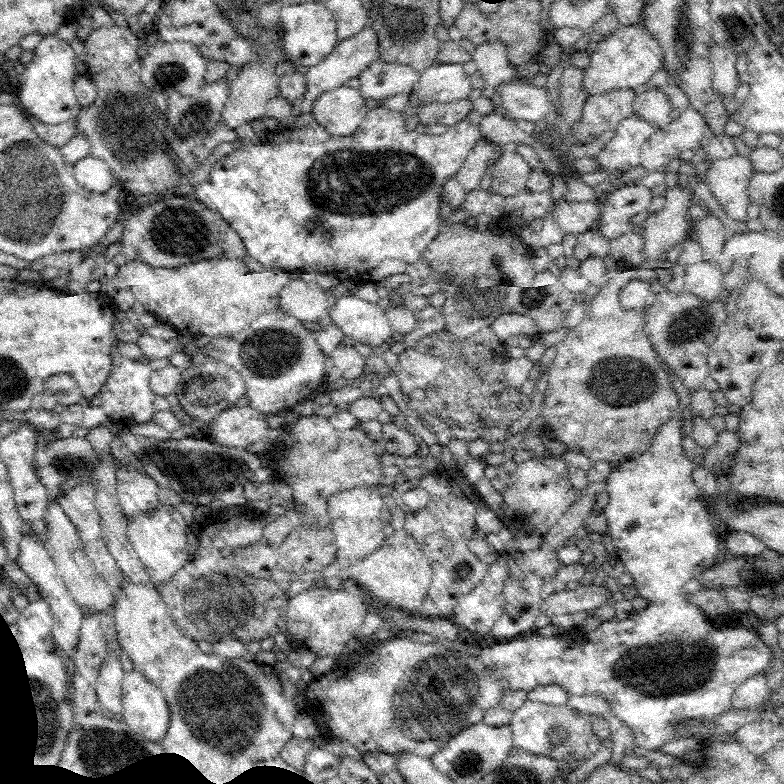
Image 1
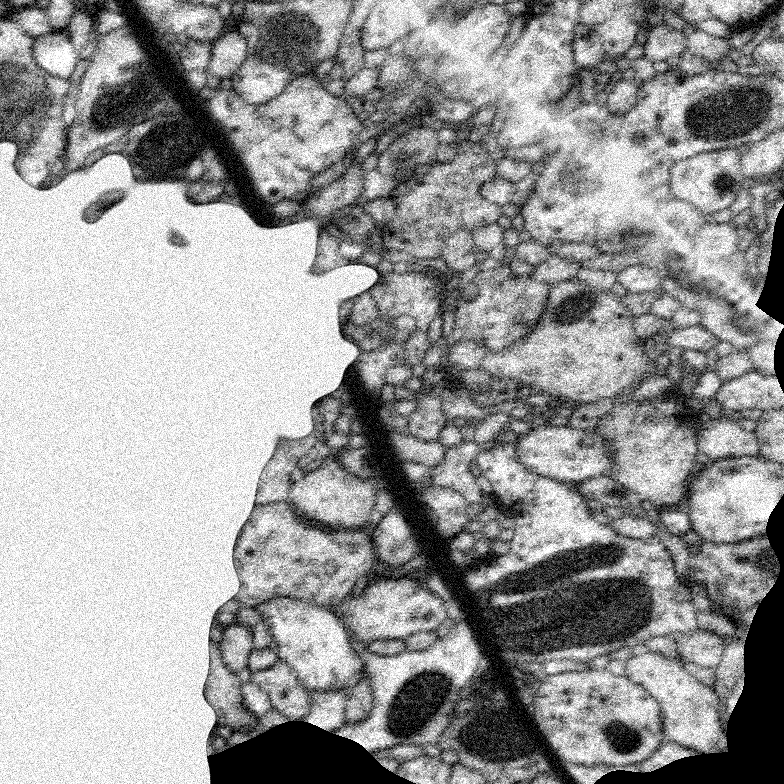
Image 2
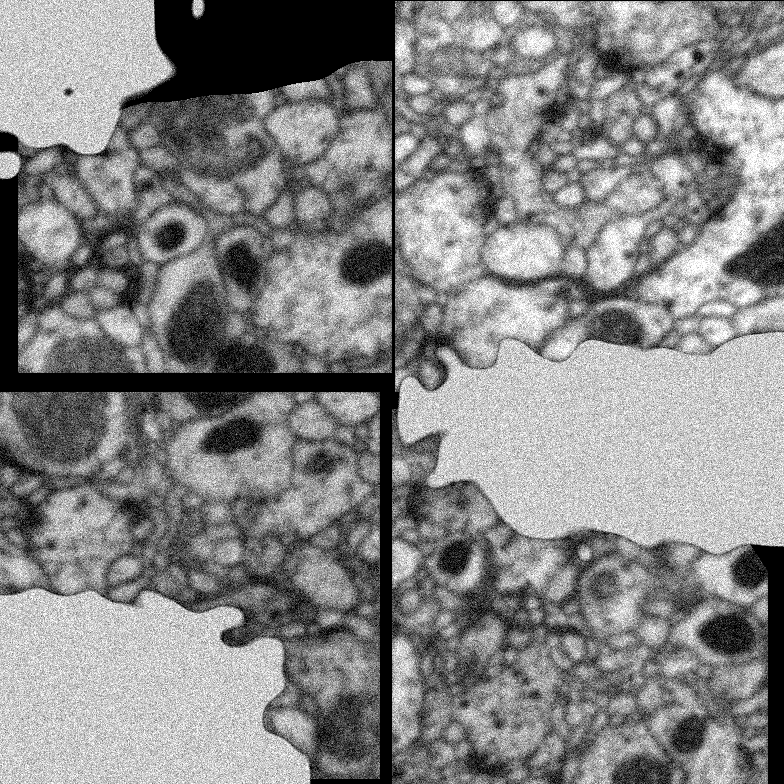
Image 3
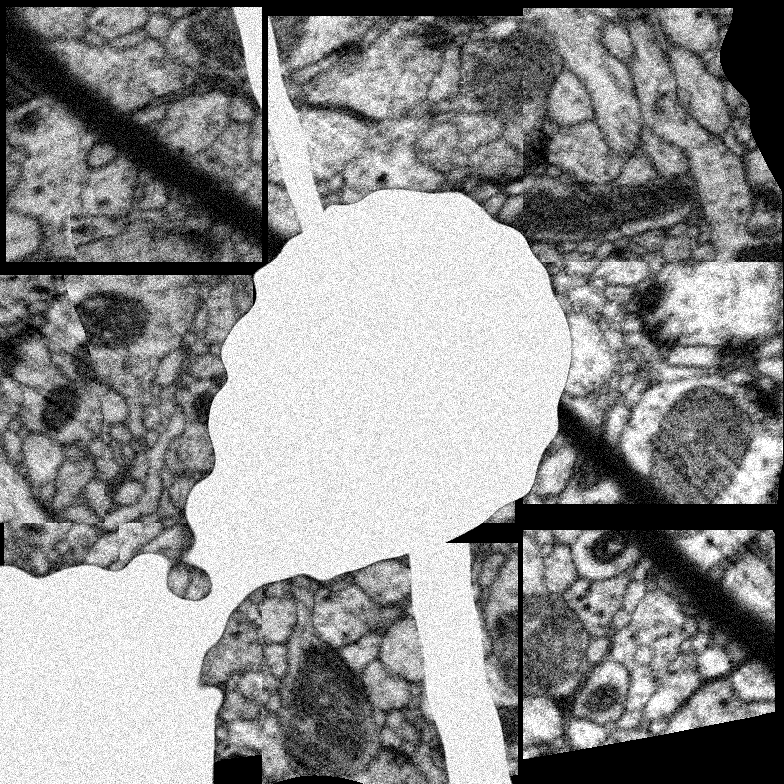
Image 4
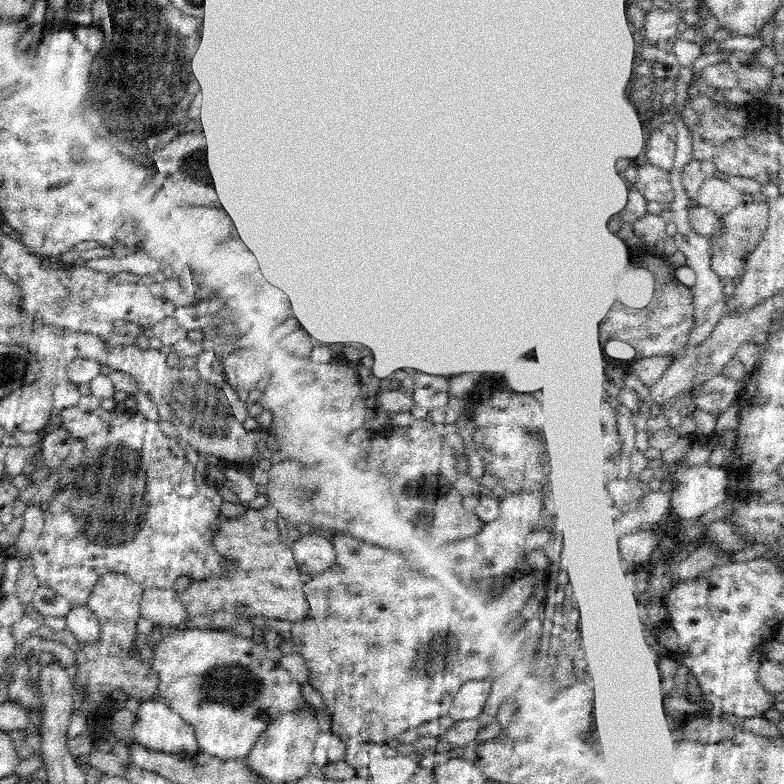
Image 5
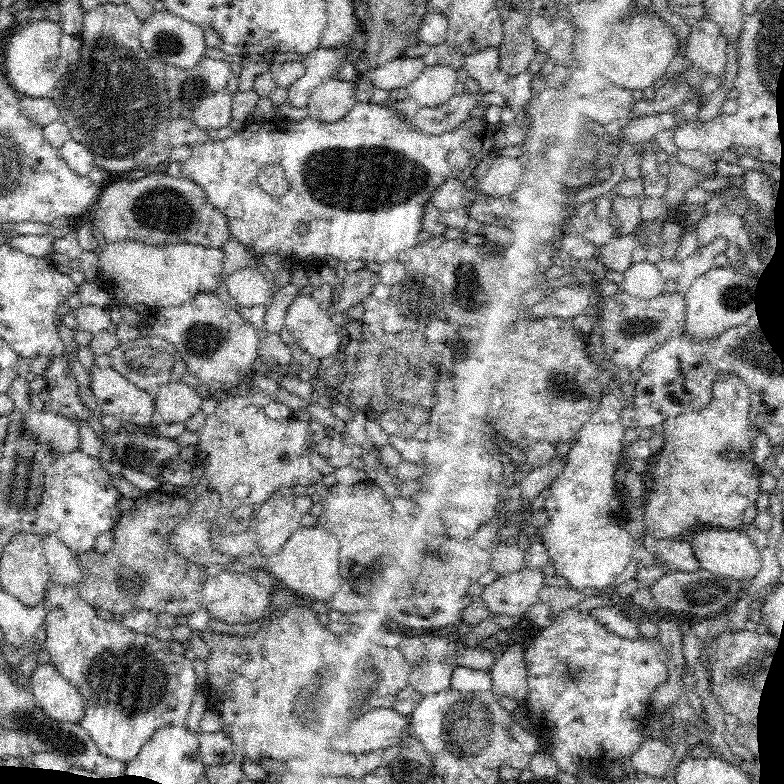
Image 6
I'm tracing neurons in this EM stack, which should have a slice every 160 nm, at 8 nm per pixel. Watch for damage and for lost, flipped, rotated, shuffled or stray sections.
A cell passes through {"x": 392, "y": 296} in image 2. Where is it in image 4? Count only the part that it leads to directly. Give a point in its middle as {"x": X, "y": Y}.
{"x": 222, "y": 327}

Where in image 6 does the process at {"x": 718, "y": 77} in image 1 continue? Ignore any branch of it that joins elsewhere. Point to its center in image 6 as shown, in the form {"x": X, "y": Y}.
{"x": 707, "y": 46}

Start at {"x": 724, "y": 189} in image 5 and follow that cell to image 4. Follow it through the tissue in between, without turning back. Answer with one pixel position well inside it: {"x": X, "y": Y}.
{"x": 44, "y": 456}

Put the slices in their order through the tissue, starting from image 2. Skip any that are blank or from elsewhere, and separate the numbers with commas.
2, 3, 4, 1, 6, 5

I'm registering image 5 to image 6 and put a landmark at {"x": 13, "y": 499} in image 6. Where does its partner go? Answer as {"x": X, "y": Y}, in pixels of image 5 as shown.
{"x": 99, "y": 524}

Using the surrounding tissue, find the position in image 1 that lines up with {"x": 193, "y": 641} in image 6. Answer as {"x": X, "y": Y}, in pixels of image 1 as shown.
{"x": 286, "y": 655}

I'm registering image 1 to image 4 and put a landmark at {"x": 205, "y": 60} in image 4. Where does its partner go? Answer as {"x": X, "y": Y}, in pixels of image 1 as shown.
{"x": 465, "y": 669}

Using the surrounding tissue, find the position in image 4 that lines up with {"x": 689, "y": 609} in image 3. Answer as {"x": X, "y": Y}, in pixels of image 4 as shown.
{"x": 7, "y": 484}

